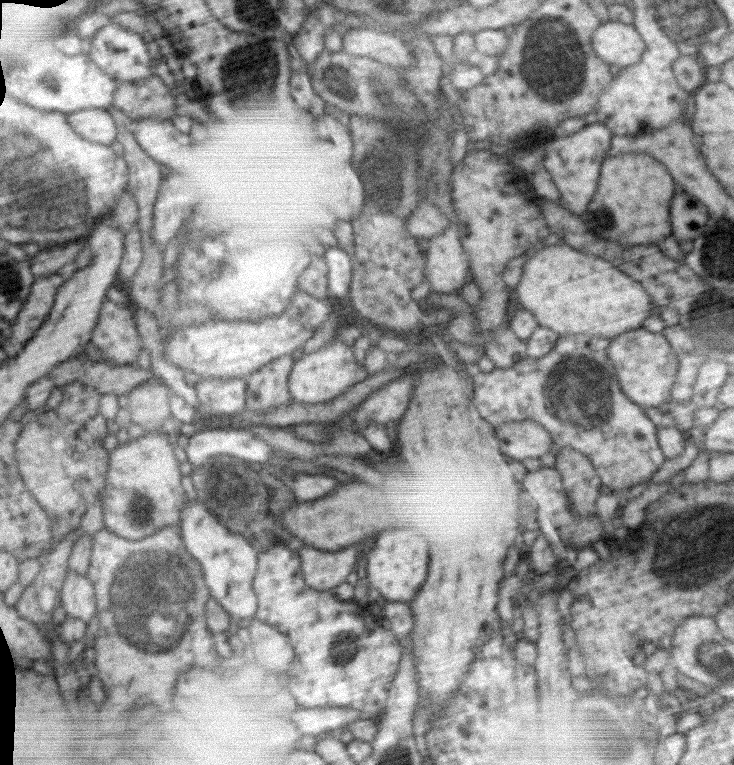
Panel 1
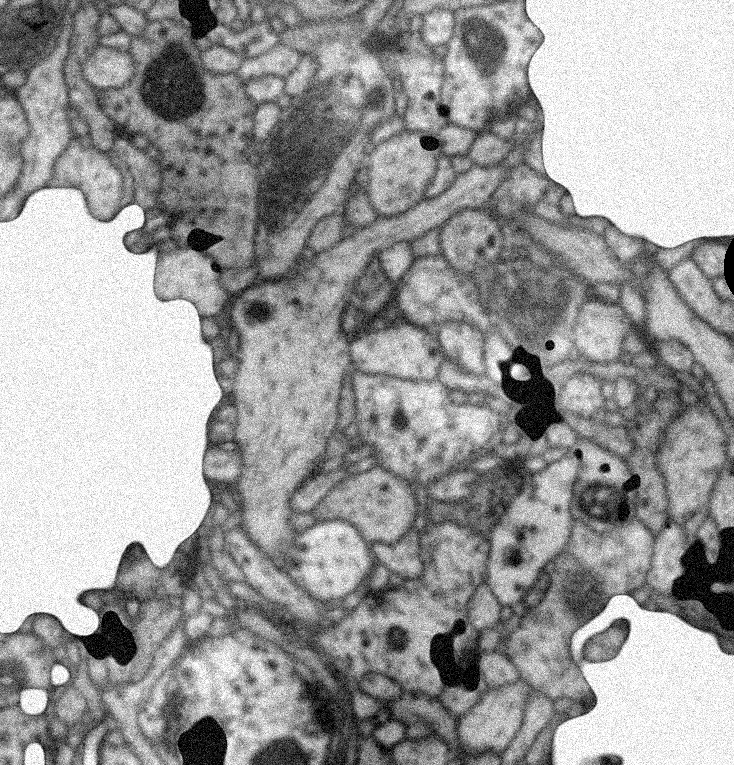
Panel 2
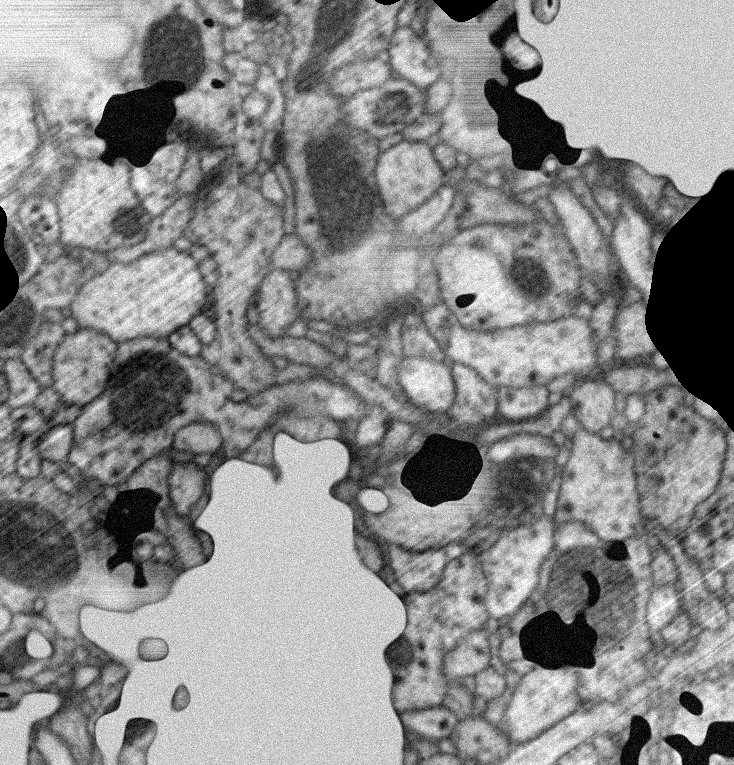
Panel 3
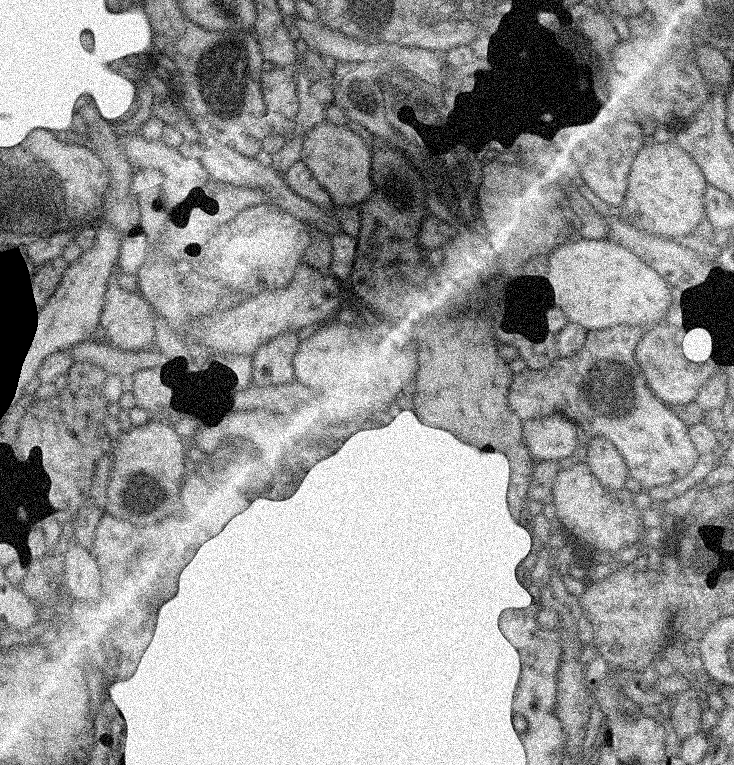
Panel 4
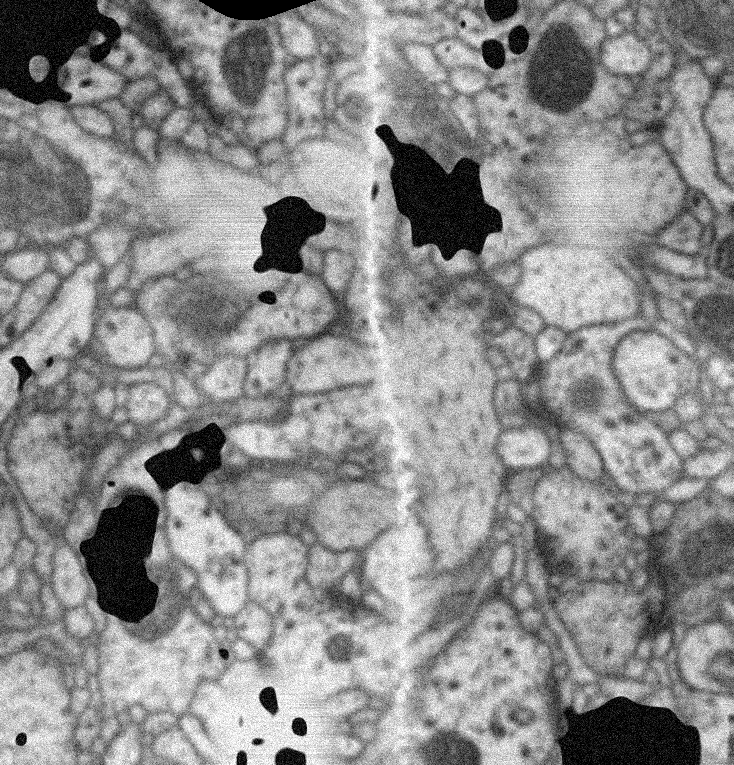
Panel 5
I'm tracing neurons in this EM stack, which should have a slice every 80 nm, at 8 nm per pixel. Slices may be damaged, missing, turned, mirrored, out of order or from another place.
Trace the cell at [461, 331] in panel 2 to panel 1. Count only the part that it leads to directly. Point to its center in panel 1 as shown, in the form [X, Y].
[268, 388]

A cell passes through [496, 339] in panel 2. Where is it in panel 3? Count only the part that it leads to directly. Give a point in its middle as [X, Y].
[522, 404]

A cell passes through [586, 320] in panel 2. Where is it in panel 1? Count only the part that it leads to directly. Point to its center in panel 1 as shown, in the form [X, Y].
[117, 335]

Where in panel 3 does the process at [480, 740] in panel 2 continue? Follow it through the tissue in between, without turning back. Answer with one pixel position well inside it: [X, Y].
[546, 695]

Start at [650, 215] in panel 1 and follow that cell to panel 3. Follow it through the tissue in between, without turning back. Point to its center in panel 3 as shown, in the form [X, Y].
[96, 210]

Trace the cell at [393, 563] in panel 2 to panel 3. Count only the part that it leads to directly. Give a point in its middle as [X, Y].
[418, 572]

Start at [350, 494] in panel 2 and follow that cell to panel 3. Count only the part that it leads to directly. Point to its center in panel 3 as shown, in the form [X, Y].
[430, 523]

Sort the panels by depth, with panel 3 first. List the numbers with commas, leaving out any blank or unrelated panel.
3, 1, 4, 5, 2

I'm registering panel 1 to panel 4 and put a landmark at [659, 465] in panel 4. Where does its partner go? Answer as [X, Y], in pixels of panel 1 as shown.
[629, 467]

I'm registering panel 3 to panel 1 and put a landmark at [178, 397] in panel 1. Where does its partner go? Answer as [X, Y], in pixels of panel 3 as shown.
[563, 399]

